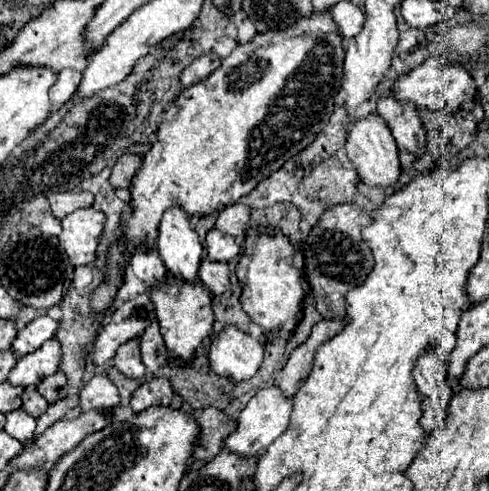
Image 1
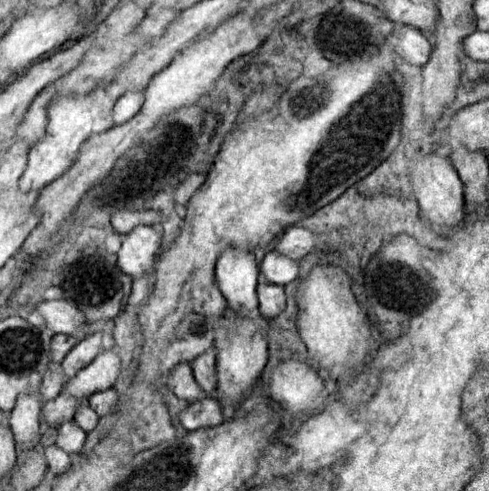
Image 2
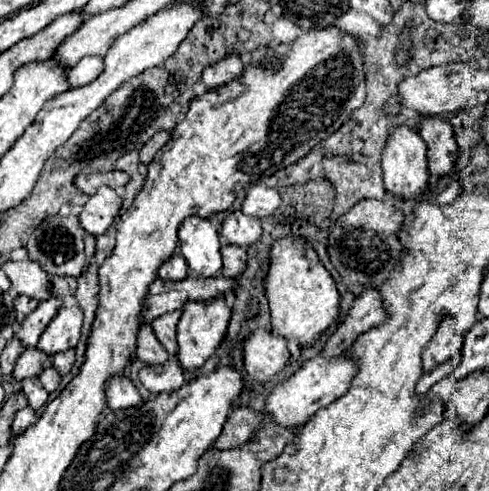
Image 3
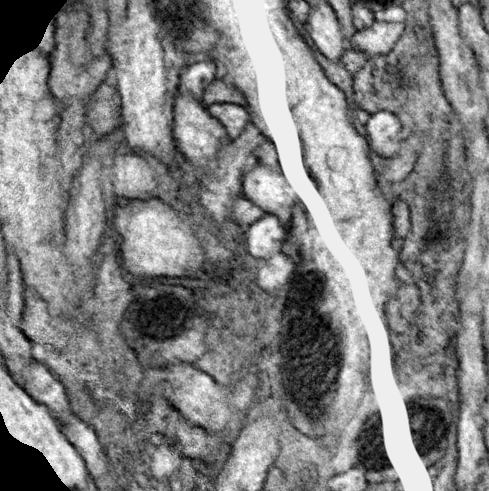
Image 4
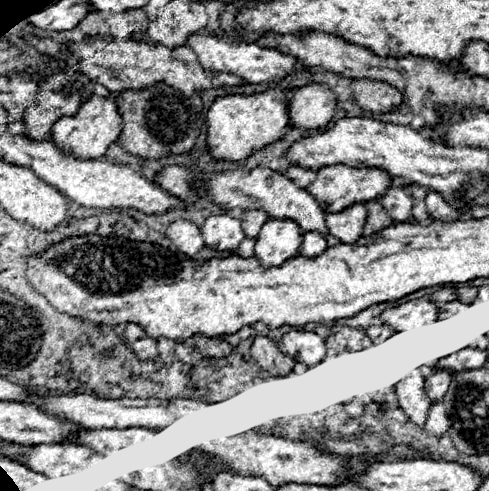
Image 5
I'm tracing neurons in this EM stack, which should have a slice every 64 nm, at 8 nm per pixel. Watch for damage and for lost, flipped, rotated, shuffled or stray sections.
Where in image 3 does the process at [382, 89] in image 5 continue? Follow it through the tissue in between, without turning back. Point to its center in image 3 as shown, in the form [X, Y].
[243, 421]

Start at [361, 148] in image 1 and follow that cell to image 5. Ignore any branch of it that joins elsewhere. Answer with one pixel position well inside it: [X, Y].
[97, 123]

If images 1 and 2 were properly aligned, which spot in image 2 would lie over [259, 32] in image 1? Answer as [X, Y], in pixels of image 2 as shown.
[326, 58]

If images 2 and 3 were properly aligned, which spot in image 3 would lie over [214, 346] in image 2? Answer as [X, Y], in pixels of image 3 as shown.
[176, 307]

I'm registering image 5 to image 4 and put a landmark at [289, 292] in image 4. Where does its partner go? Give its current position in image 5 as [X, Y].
[166, 246]

